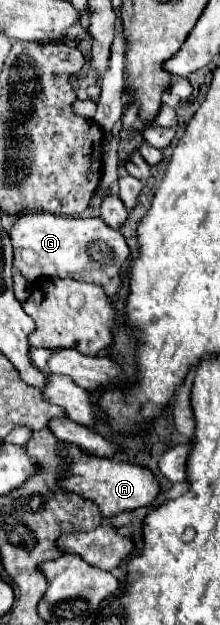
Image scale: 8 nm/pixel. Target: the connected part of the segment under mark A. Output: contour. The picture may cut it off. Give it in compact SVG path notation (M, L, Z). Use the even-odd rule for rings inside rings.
M71 444L65 446L65 454L71 460L71 470L59 480L61 488L97 502L103 518L113 518L115 514L149 506L161 494L157 476L145 466L139 466L133 462L117 462L111 458L91 456Z

